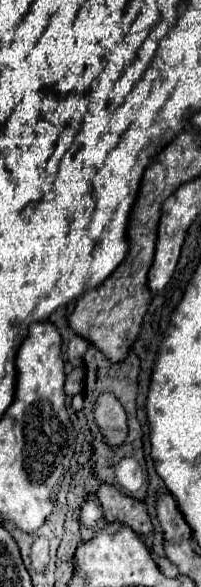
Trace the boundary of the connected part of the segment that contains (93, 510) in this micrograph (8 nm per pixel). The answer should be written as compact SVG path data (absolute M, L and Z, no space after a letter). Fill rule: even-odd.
M89 494L89 496L87 496L87 502L85 502L85 506L83 506L83 512L81 512L81 524L93 528L99 520L103 520L101 504L97 502L95 494Z

